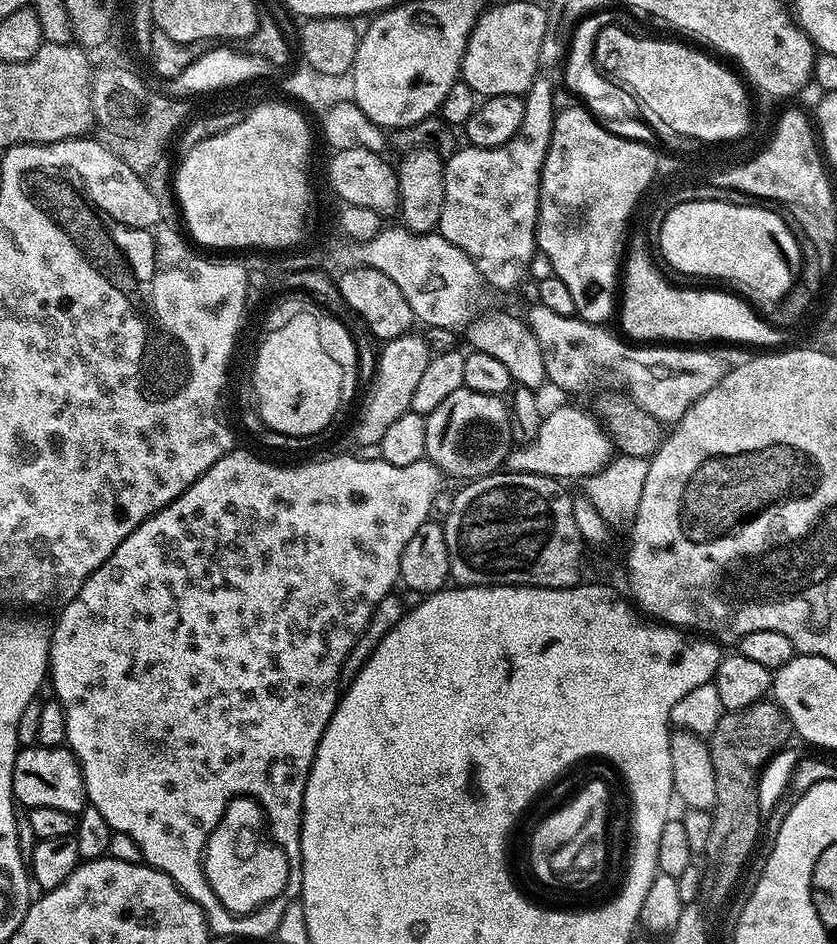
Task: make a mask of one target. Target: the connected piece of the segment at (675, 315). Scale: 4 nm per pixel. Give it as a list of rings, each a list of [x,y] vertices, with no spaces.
[[[636,240],[635,244],[628,244],[626,248],[626,259],[622,264],[622,295],[618,300],[618,320],[624,327],[623,335],[631,338],[636,342],[700,342],[696,340],[737,340],[740,344],[770,344],[768,346],[778,345],[778,336],[776,332],[769,331],[769,321],[763,316],[756,316],[756,312],[744,300],[739,300],[736,296],[731,296],[728,292],[699,292],[696,288],[675,288],[674,285],[668,284],[668,280],[662,273],[656,269],[656,264],[652,261],[653,253],[645,248],[644,244]]]

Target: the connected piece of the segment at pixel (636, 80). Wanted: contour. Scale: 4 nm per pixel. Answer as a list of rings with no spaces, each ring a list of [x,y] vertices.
[[[609,26],[602,29],[598,34],[596,39],[596,50],[594,53],[594,59],[603,75],[605,77],[611,78],[625,93],[631,94],[633,92],[636,95],[636,100],[657,120],[660,124],[665,124],[672,132],[677,132],[680,136],[688,136],[689,141],[702,140],[702,141],[712,141],[714,138],[727,138],[727,136],[736,136],[736,132],[740,133],[743,129],[745,113],[746,113],[746,103],[745,97],[747,95],[746,88],[740,85],[741,77],[737,75],[735,71],[731,72],[728,68],[723,68],[716,60],[711,60],[707,56],[709,53],[695,52],[692,48],[687,48],[684,44],[679,44],[676,40],[651,40],[648,36],[635,36],[632,32],[627,32],[626,29],[620,28],[621,26]]]

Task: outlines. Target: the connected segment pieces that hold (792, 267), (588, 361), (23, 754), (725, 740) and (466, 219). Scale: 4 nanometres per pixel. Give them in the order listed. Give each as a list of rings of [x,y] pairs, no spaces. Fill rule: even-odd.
[[[682,202],[680,205],[673,205],[667,209],[665,220],[661,224],[659,254],[664,255],[664,260],[676,272],[681,272],[684,276],[713,276],[716,280],[733,280],[736,284],[741,284],[744,288],[749,288],[752,292],[757,292],[764,300],[779,302],[788,295],[788,291],[798,284],[798,273],[800,271],[800,247],[796,241],[796,232],[788,229],[788,224],[776,212],[771,212],[771,207],[760,206],[755,203],[750,206],[734,206],[726,202]]]
[[[541,304],[531,305],[527,311],[526,324],[542,348],[549,385],[576,392],[595,374],[597,364],[598,367],[621,376],[628,383],[627,391],[631,399],[642,406],[646,414],[661,422],[682,419],[686,410],[690,410],[690,406],[694,406],[694,402],[698,402],[706,390],[713,388],[726,371],[726,364],[714,353],[699,352],[696,349],[699,347],[696,346],[633,346],[619,335],[611,336],[604,332],[608,330],[581,320],[577,315],[554,314],[554,310],[546,310],[546,306]]]
[[[24,746],[16,753],[12,771],[12,795],[17,805],[25,804],[25,809],[53,808],[79,814],[86,807],[84,775],[80,763],[72,749],[67,746],[42,748]]]
[[[775,702],[751,704],[742,710],[724,712],[707,737],[710,758],[713,760],[714,785],[717,791],[712,812],[709,849],[723,846],[723,839],[733,829],[742,814],[756,807],[756,788],[764,765],[785,747],[788,736],[793,735],[792,723],[780,705]]]
[[[538,76],[525,93],[522,126],[519,127],[518,134],[514,136],[508,143],[504,143],[500,147],[482,148],[472,145],[459,147],[447,157],[444,162],[444,201],[442,202],[442,214],[438,231],[440,235],[446,237],[450,243],[458,249],[463,250],[466,255],[471,258],[472,264],[475,265],[477,275],[484,279],[492,286],[496,286],[500,290],[514,291],[523,283],[529,264],[533,258],[533,254],[538,250],[536,242],[536,224],[537,210],[540,207],[540,182],[541,170],[544,168],[545,156],[548,153],[550,138],[553,134],[553,122],[555,120],[555,110],[553,106],[553,81],[550,82],[544,76]]]

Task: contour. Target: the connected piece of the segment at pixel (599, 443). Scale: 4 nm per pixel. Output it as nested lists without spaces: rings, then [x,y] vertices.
[[[556,408],[543,417],[534,441],[513,451],[510,468],[513,472],[550,476],[561,482],[579,481],[603,469],[613,456],[614,445],[595,415],[591,416],[580,408]]]

